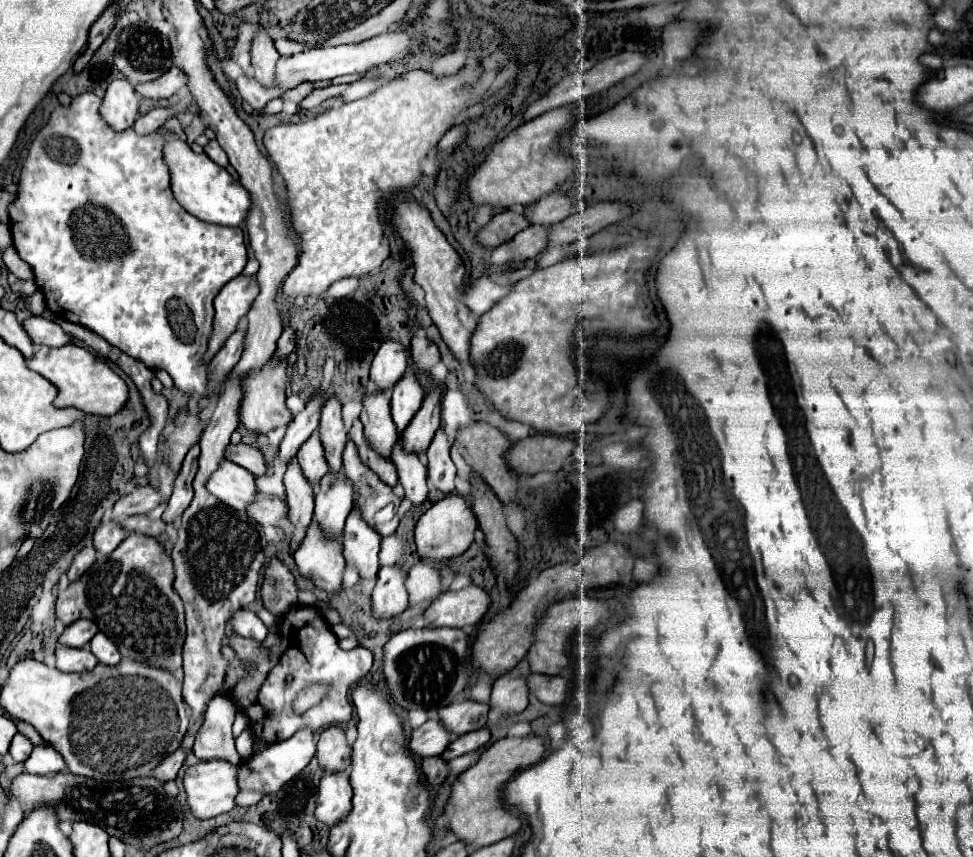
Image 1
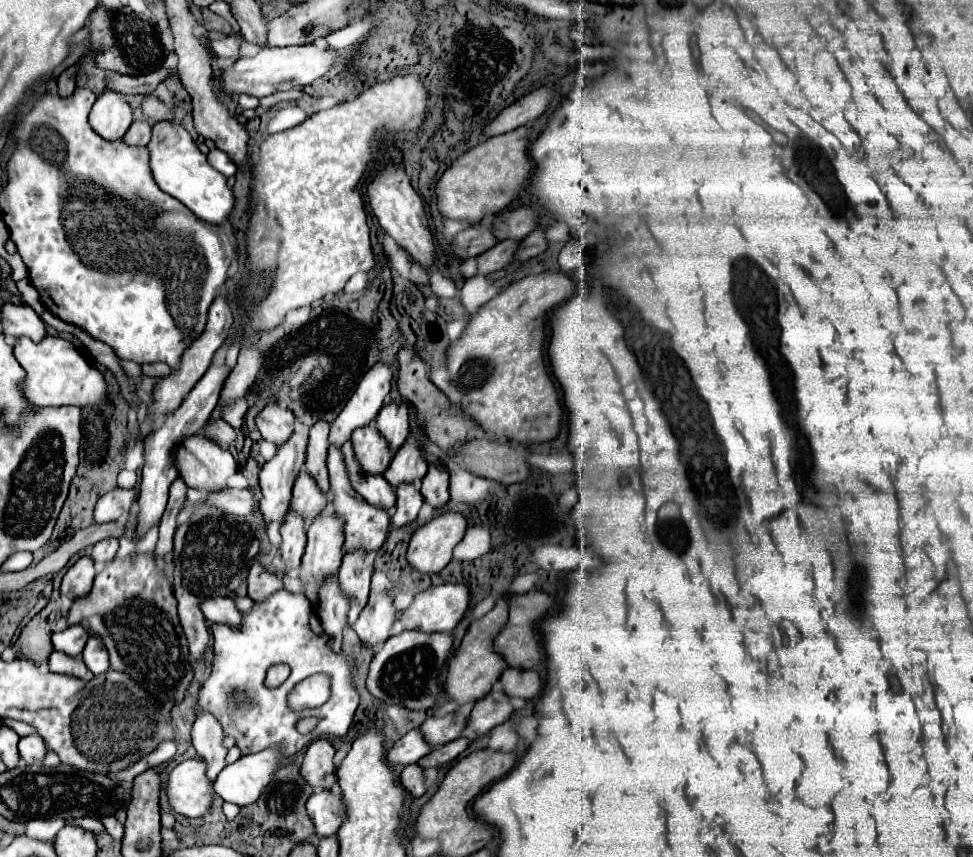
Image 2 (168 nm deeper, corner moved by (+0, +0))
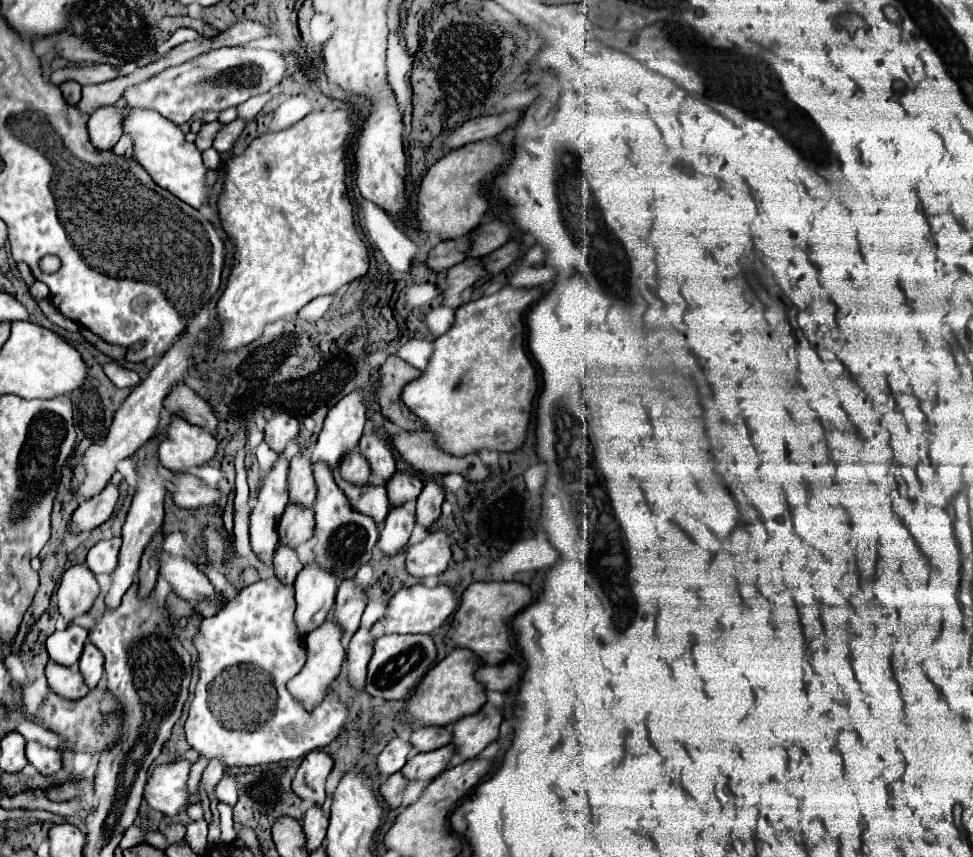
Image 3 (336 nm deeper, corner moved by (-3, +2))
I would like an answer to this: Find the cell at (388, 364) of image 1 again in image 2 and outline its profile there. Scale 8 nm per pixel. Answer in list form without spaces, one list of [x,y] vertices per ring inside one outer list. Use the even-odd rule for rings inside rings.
[[[376,362],[360,380],[356,392],[330,426],[330,444],[342,446],[354,428],[366,426],[380,412],[386,396],[392,390],[396,370],[386,362]]]

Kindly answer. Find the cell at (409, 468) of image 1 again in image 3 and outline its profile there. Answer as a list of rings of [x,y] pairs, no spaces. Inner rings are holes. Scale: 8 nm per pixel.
[[[405,506],[391,508],[387,518],[385,518],[383,530],[379,530],[379,544],[377,544],[377,548],[385,556],[399,554],[409,542],[413,526],[415,526],[415,514],[411,510],[407,510]]]

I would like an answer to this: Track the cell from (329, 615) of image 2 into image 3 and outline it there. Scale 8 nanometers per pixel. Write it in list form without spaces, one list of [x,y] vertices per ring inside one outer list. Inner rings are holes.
[[[329,618],[325,620],[317,630],[313,630],[311,634],[305,636],[305,648],[307,648],[307,664],[301,668],[301,672],[297,676],[293,676],[287,682],[287,690],[291,692],[291,696],[295,696],[295,700],[299,700],[303,704],[303,708],[307,708],[311,712],[311,708],[315,708],[315,704],[319,704],[319,700],[323,700],[323,696],[327,694],[327,688],[331,686],[331,682],[339,676],[341,664],[345,660],[345,648],[341,646],[341,628]]]

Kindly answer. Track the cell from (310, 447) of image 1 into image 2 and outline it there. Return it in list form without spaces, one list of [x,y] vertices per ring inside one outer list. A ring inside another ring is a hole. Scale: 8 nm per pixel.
[[[302,470],[294,482],[292,510],[296,510],[306,520],[306,526],[310,526],[312,520],[326,508],[326,502],[326,494],[316,486],[312,474]]]

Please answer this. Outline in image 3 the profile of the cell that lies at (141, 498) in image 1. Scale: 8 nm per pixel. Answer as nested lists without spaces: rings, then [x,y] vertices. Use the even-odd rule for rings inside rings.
[[[109,484],[109,486],[103,488],[103,492],[85,500],[83,506],[79,506],[73,512],[69,532],[71,534],[81,534],[81,532],[91,532],[93,528],[101,526],[105,520],[111,518],[113,510],[115,510],[115,504],[117,504],[117,498],[119,498],[117,486]]]

